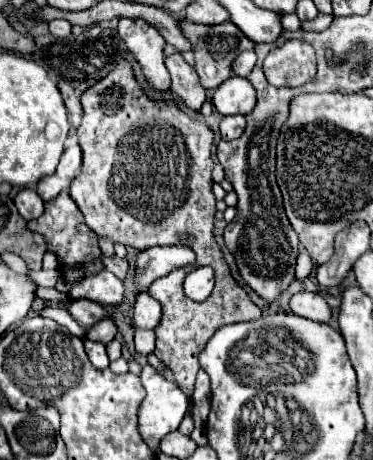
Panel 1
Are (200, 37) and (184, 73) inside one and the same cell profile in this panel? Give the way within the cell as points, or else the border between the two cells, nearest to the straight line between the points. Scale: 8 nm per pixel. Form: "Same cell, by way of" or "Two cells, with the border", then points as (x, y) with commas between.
Two cells, with the border (194, 68), (198, 73), (201, 85), (207, 90), (207, 93), (209, 95)

